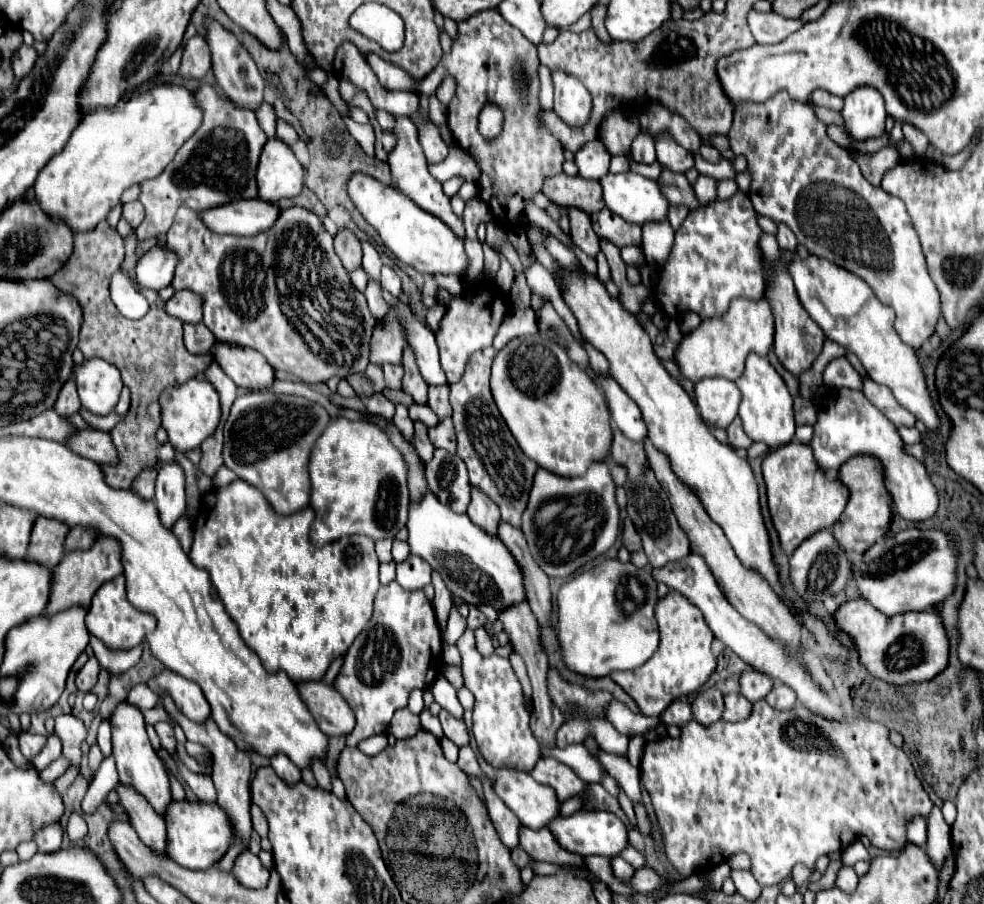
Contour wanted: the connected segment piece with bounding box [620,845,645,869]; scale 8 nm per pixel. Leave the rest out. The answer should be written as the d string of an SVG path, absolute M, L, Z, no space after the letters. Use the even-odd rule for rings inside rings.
M631 845L626 847L620 855L635 869L641 868L643 865L645 865L645 859L643 859L643 855L641 855L639 851L635 851Z

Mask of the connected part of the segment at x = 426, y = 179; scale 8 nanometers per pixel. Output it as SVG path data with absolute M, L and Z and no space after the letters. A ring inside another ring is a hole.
M397 115L395 117L395 127L393 127L393 137L395 137L395 147L393 151L389 151L389 167L391 167L391 175L393 175L393 181L397 183L397 187L415 203L419 205L421 209L425 211L431 211L435 217L443 219L447 225L451 225L451 229L457 233L457 235L465 235L465 229L463 229L463 221L451 211L451 205L449 205L449 197L443 193L443 187L441 183L429 173L427 169L427 161L425 161L425 155L423 155L423 149L417 141L417 127L411 123L411 117L405 117L405 115Z

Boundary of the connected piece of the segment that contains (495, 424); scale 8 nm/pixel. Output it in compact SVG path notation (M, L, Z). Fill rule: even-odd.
M485 347L477 351L461 377L459 383L449 385L451 389L451 405L453 405L453 423L457 431L457 455L465 461L469 469L471 485L481 487L501 509L501 519L519 527L521 513L527 507L529 491L533 485L533 475L537 465L519 449L517 441L513 439L511 431L507 429L489 387L491 377L491 363L497 355L495 347ZM485 439L501 439L501 445L487 443Z

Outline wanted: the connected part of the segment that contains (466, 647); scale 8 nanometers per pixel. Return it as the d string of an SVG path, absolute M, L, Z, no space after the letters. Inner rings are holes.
M465 631L457 647L463 657L463 677L467 689L475 695L475 709L473 709L473 735L477 741L477 747L485 761L493 765L493 769L511 769L511 771L523 771L529 773L531 767L537 763L539 755L539 743L531 735L529 729L529 711L525 709L525 697L519 687L519 681L515 679L515 673L511 669L509 659L503 659L499 655L483 657L475 647L473 631Z

